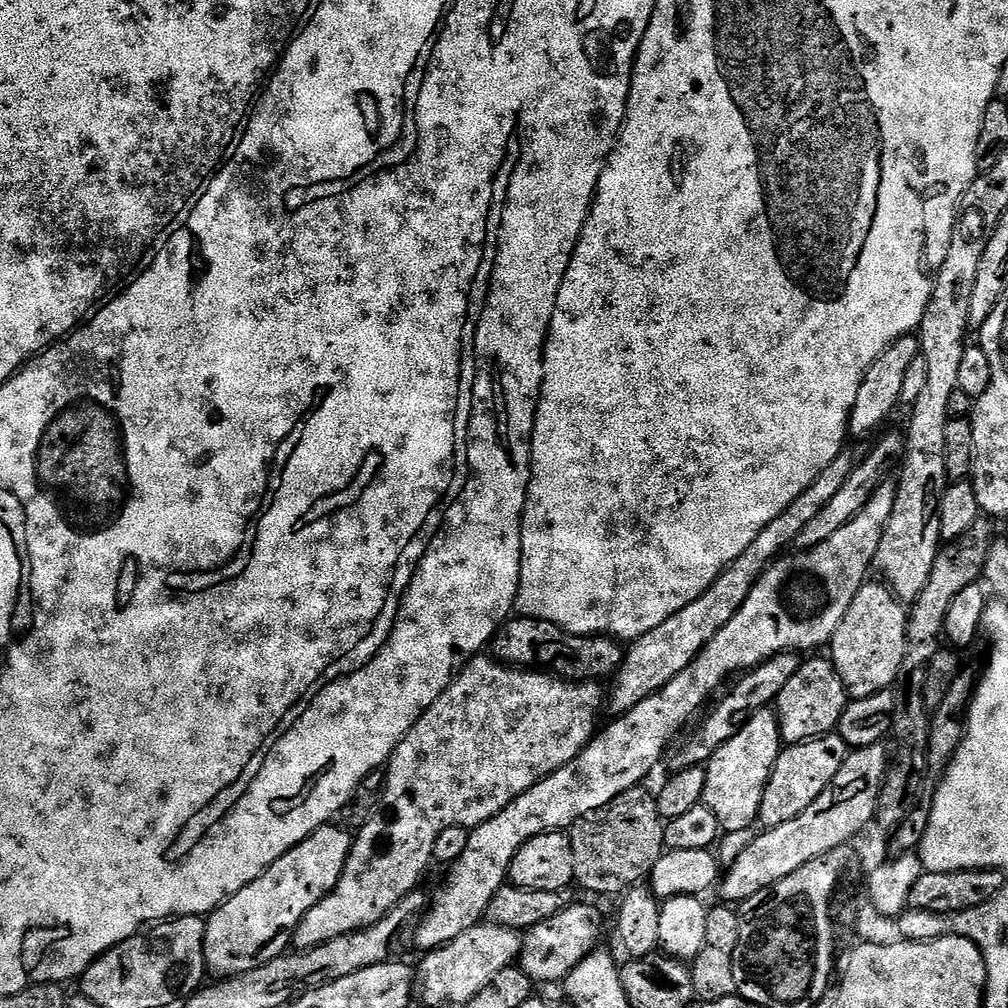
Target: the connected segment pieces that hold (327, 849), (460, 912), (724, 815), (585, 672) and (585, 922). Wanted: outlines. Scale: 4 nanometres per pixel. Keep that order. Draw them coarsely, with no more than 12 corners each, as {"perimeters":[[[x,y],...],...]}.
{"perimeters":[[[314,830],[206,920],[213,977],[289,951],[353,833]],[[897,481],[781,555],[692,664],[471,829],[419,917],[443,948],[514,854],[637,787],[727,676],[831,641]],[[764,707],[706,764],[703,803],[725,833],[757,823],[782,751]],[[522,615],[497,631],[495,655],[516,666],[596,682],[618,673],[619,639],[576,636]],[[573,902],[527,929],[518,966],[537,985],[597,951],[600,916]]]}

